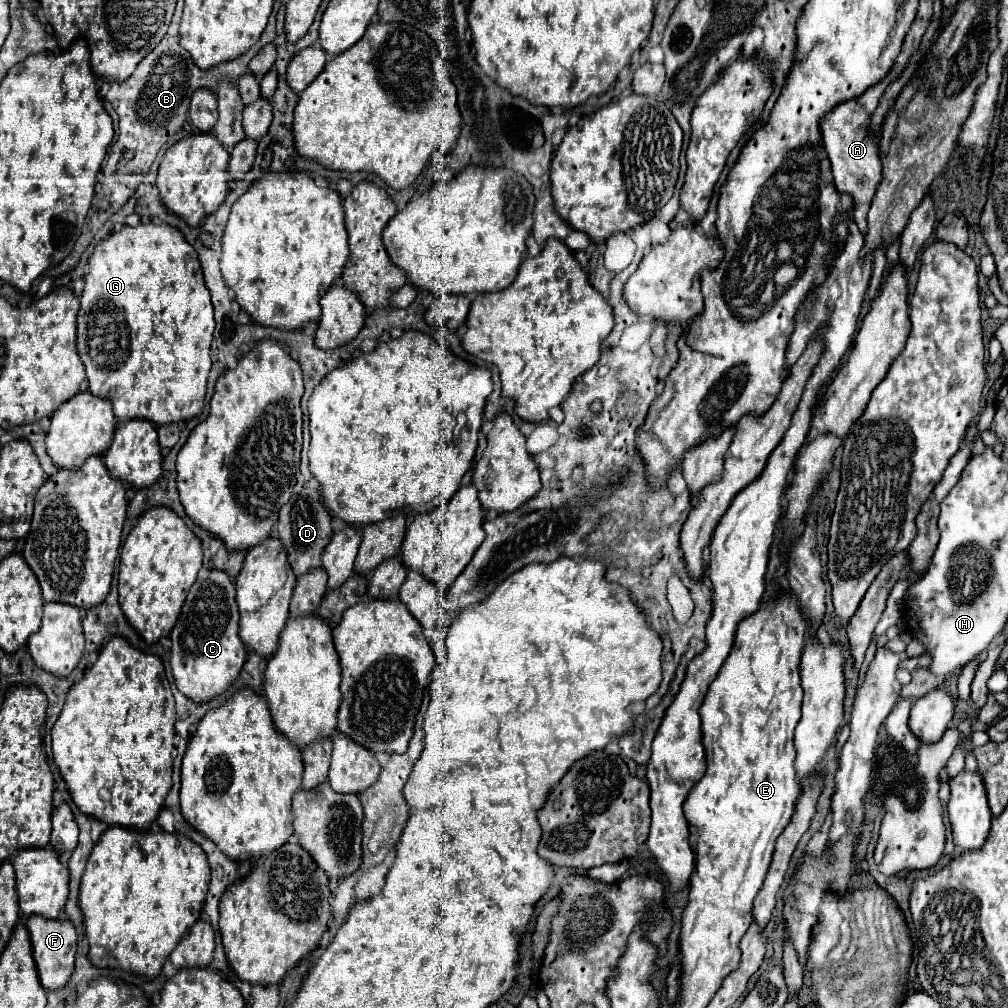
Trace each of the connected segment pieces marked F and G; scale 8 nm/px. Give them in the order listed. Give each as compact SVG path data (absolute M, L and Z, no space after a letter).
M31 916L27 920L27 930L33 944L33 958L37 964L39 980L47 990L63 988L73 972L75 964L75 952L77 952L77 930L75 924L69 918L59 920L47 920L45 916Z
M141 222L137 226L123 224L121 230L111 232L105 240L101 240L95 246L95 250L89 258L89 274L85 276L85 290L83 290L81 308L77 314L77 350L79 350L79 356L87 370L91 394L109 396L111 404L113 404L113 412L121 422L133 420L133 418L145 418L157 426L163 426L169 422L179 422L179 420L189 420L193 416L199 416L203 410L207 376L211 370L209 348L211 348L214 331L214 308L211 304L211 294L207 292L207 286L203 284L199 258L195 256L195 250L191 248L191 244L187 244L185 236L177 228L173 228L169 224L155 224L155 222Z

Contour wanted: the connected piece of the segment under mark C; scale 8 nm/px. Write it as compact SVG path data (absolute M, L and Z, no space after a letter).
M203 570L187 592L183 610L177 618L175 628L171 630L171 670L175 676L177 688L195 702L207 702L213 696L221 694L239 674L245 664L247 648L239 636L239 610L235 602L235 580L227 578L225 572L219 570Z

